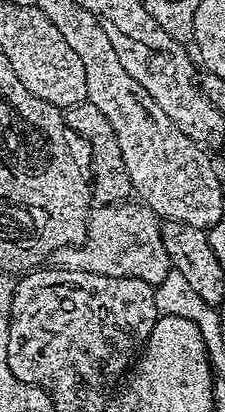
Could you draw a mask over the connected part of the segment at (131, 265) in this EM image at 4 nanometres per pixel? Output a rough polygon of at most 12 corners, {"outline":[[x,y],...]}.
{"outline":[[135,201],[96,206],[61,271],[137,277],[173,270],[161,219]]}

